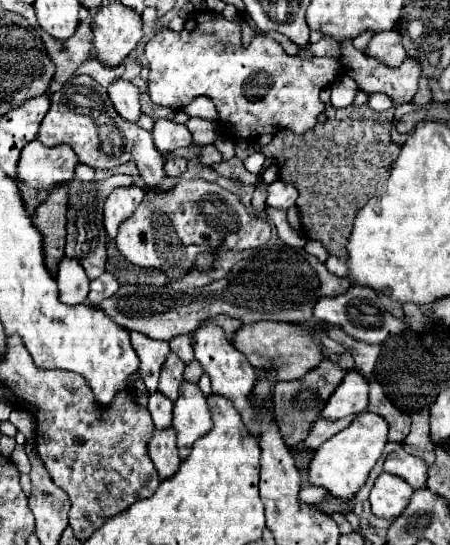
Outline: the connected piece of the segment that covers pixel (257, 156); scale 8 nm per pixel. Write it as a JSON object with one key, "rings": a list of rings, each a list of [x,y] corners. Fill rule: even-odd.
{"rings":[[[257,151],[257,153],[253,153],[253,155],[249,155],[247,159],[245,159],[245,167],[251,171],[251,173],[255,173],[255,175],[259,175],[259,171],[261,171],[261,165],[265,163],[265,155],[261,153],[261,151]]]}

